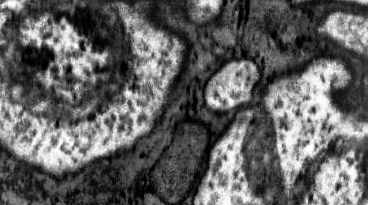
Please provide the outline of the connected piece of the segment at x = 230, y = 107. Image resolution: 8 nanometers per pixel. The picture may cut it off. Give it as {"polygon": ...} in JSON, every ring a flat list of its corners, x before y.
{"polygon":[[233,59,223,63,207,81,205,85,205,105,215,113,227,113,241,109,251,103,253,89,259,83,259,67,251,59]]}

